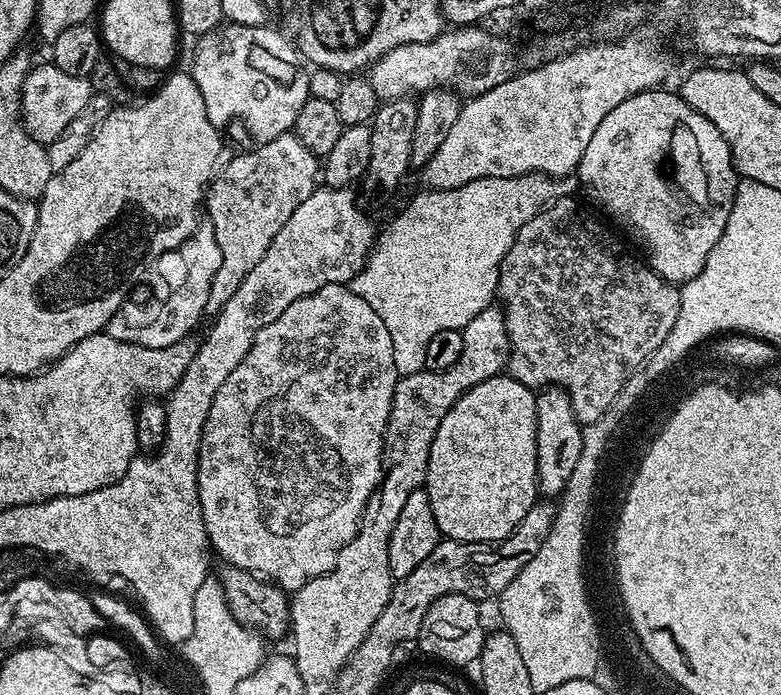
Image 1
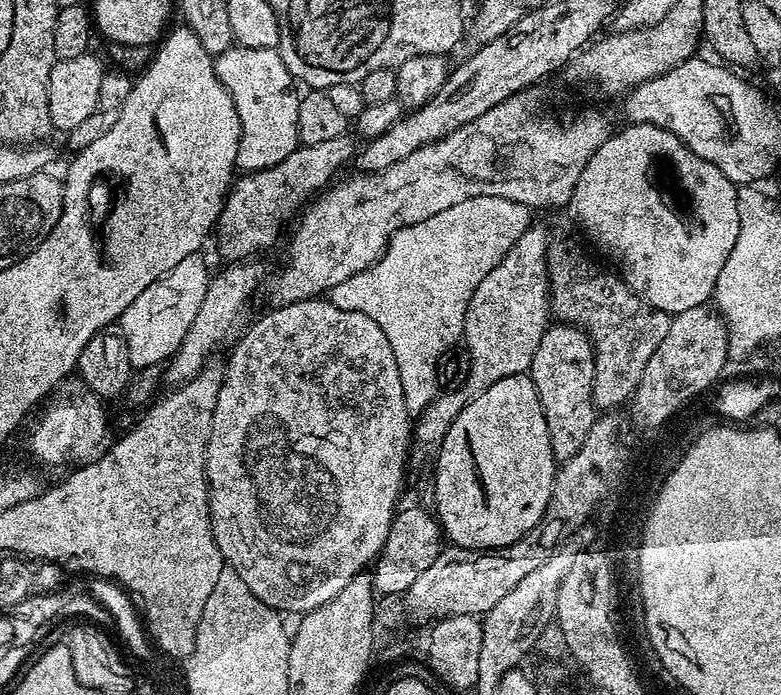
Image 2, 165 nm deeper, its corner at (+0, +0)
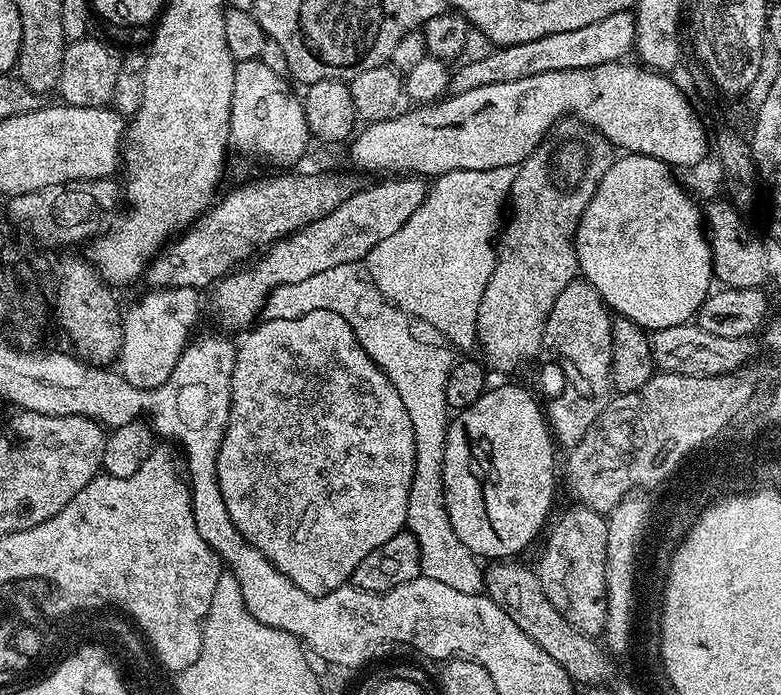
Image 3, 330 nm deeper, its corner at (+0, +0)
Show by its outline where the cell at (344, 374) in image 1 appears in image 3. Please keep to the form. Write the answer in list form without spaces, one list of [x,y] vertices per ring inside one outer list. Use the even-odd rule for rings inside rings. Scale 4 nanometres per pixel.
[[[310,310],[310,314],[302,314],[302,318],[264,320],[257,323],[248,334],[244,341],[239,341],[236,349],[230,418],[222,446],[218,450],[216,477],[222,490],[222,502],[230,514],[230,522],[234,522],[244,541],[257,548],[279,572],[294,582],[294,586],[306,590],[306,594],[330,594],[351,581],[358,562],[362,562],[366,554],[374,554],[382,542],[390,542],[394,534],[405,531],[416,461],[414,426],[406,406],[402,406],[398,390],[394,390],[390,378],[372,361],[370,354],[366,354],[354,330],[350,330],[350,322],[346,322],[342,314],[334,314],[334,310]]]

